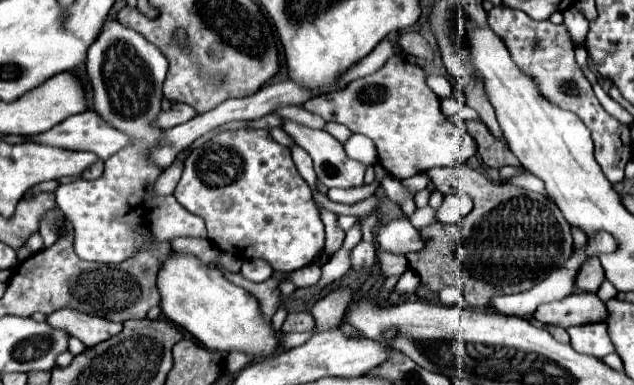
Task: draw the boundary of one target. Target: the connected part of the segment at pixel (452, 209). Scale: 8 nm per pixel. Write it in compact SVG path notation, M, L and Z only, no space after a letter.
M455 192L455 194L449 194L445 196L441 208L437 210L437 220L445 222L445 224L453 224L453 222L459 222L463 216L467 216L473 208L473 200L463 194L463 192Z

